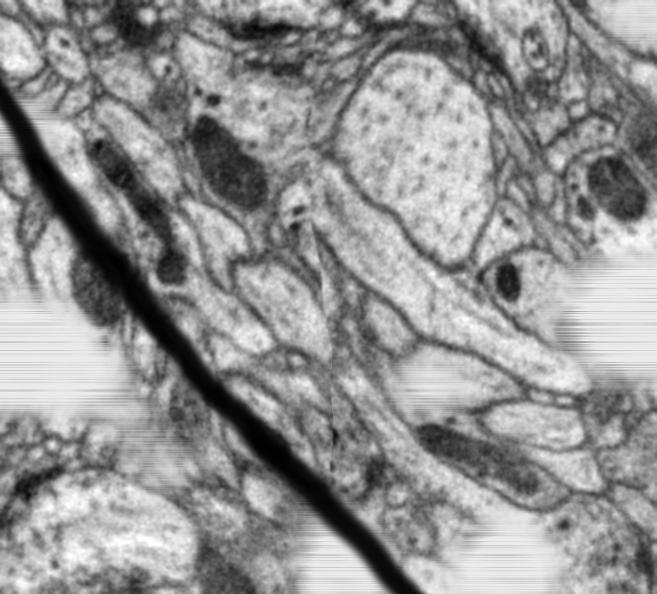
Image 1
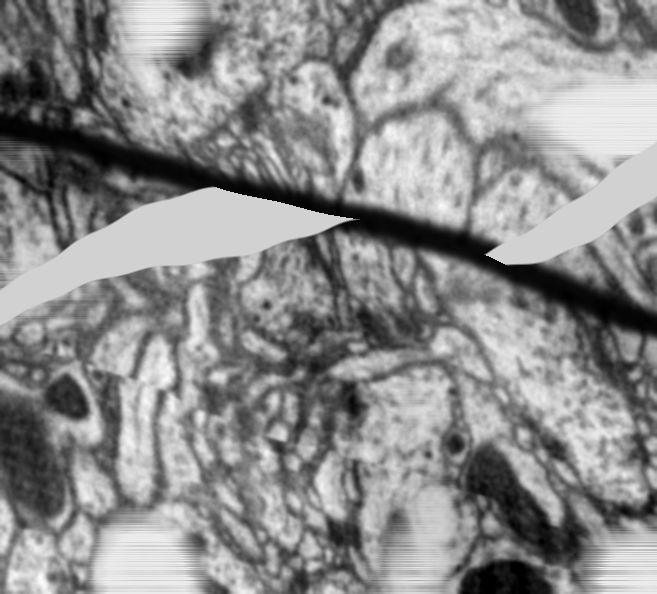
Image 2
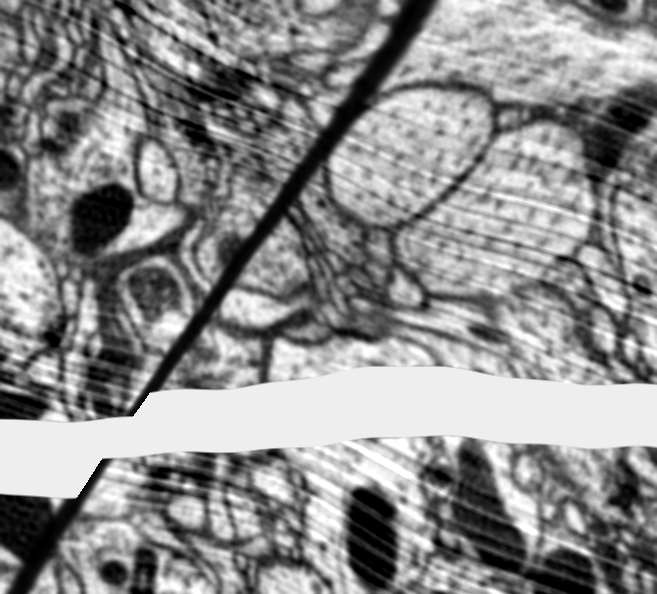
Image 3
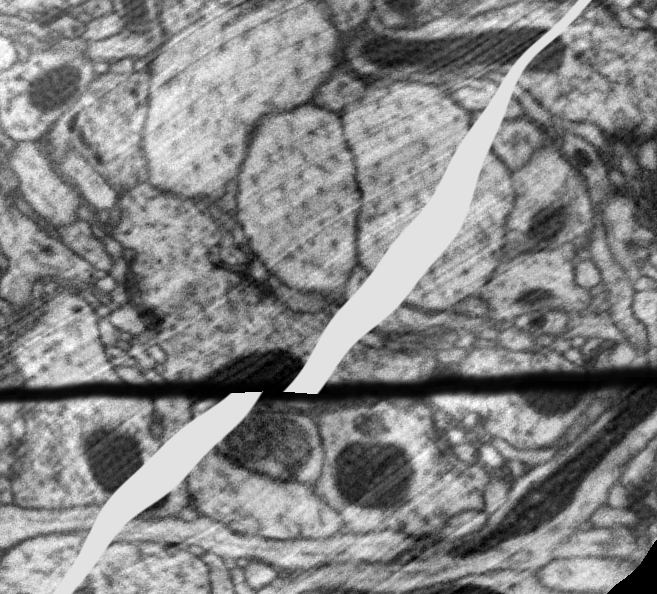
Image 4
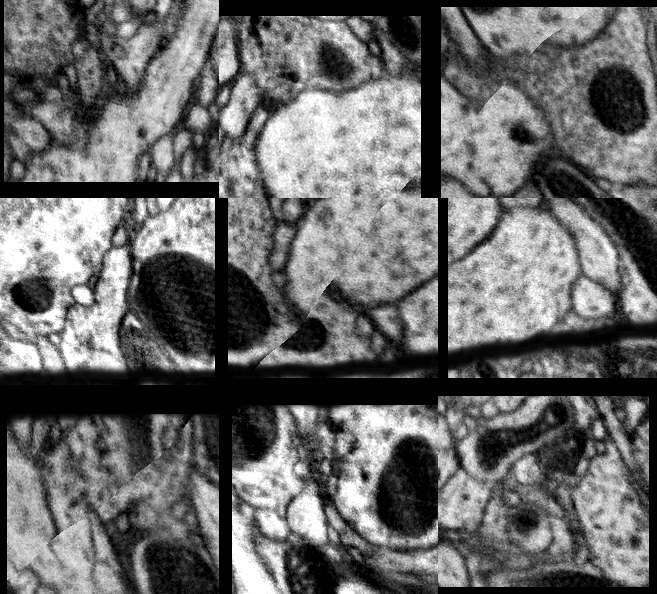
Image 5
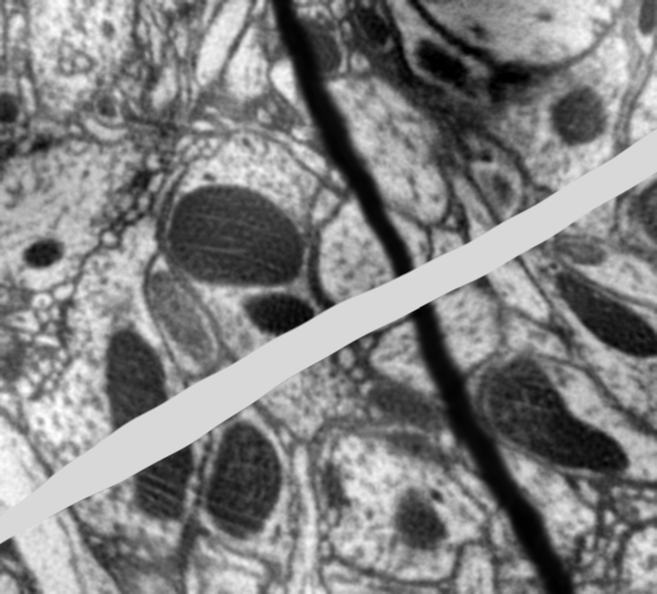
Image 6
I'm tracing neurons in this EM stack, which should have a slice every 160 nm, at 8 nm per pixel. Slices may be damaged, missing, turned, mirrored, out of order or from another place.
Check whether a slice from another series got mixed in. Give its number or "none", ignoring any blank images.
1

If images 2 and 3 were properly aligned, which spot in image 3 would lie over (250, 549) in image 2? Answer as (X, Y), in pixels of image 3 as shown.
(196, 545)

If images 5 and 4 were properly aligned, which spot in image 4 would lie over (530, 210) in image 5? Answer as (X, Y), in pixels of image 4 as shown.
(366, 116)

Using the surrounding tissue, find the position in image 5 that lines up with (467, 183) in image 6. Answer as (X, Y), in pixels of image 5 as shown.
(525, 174)

